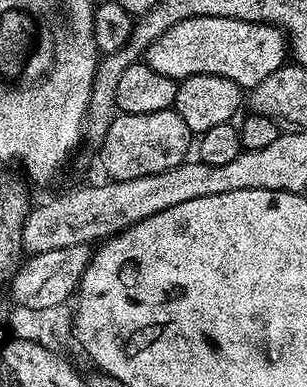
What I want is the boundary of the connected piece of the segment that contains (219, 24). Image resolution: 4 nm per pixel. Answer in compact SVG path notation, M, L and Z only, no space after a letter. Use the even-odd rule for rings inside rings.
M192 17L188 21L180 21L168 29L168 33L160 33L156 41L146 48L144 62L156 73L164 73L164 77L172 77L181 81L193 75L219 75L228 77L228 81L236 81L243 89L253 89L268 77L268 73L276 73L288 59L288 40L285 31L270 23L249 23L232 17Z

